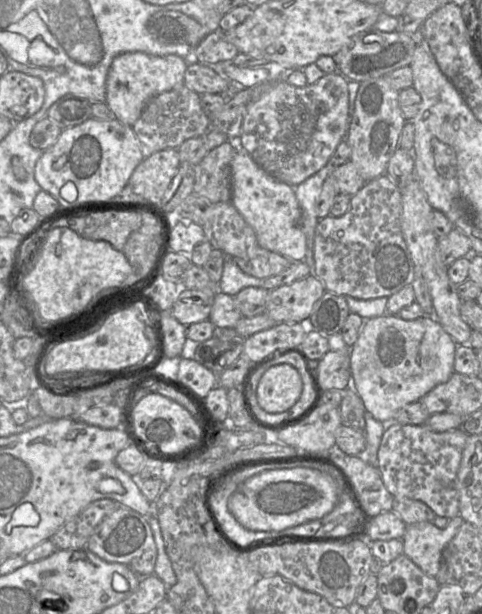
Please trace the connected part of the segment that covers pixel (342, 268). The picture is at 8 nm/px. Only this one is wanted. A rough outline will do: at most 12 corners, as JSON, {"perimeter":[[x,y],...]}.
{"perimeter":[[387,174],[319,219],[326,291],[389,297],[416,276]]}

